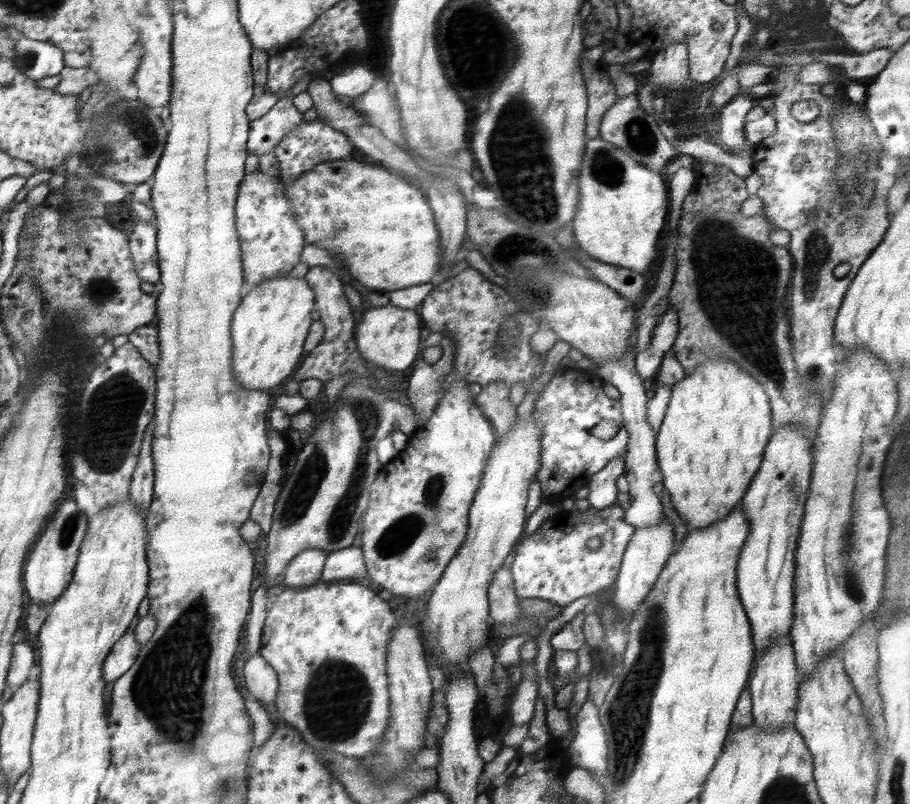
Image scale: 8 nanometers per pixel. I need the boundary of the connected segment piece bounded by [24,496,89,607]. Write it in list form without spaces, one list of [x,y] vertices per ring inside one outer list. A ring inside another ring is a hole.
[[[69,496],[61,501],[56,514],[51,516],[48,526],[44,527],[44,532],[41,532],[40,538],[37,539],[24,567],[29,602],[40,607],[49,607],[55,603],[74,579],[76,560],[79,560],[78,550],[80,544],[84,544],[89,526],[89,517],[80,510],[74,500],[74,496]]]

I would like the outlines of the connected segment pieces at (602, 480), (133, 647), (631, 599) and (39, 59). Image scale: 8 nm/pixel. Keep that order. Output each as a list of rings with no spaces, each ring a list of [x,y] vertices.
[[[622,455],[615,456],[600,472],[590,478],[590,491],[587,496],[590,507],[603,509],[614,504],[618,496],[616,479],[622,476],[624,469],[625,458]]]
[[[134,626],[129,627],[123,639],[112,648],[111,654],[107,656],[103,664],[104,679],[107,679],[108,682],[115,682],[126,674],[135,663],[141,648],[142,646],[136,641]]]
[[[666,517],[663,522],[656,526],[635,529],[634,536],[624,551],[620,573],[612,586],[614,596],[611,596],[614,609],[616,609],[620,615],[626,617],[627,622],[634,616],[636,609],[644,603],[644,599],[646,599],[648,593],[652,591],[652,586],[656,584],[656,578],[660,577],[666,561],[674,553],[673,546],[674,528],[672,528],[672,524],[666,520]]]
[[[20,38],[17,65],[32,80],[56,76],[65,67],[64,52],[58,45]]]

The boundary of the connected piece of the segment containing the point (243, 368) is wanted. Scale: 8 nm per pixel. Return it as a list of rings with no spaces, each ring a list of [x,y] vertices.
[[[282,274],[252,287],[235,310],[231,324],[234,344],[232,367],[243,388],[270,390],[292,374],[305,351],[302,344],[307,340],[310,324],[314,322],[310,312],[315,304],[315,289],[304,276]]]

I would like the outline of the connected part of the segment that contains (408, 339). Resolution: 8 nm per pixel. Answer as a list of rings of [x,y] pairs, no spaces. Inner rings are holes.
[[[390,304],[384,308],[370,308],[356,325],[356,340],[361,357],[373,367],[390,371],[406,370],[412,366],[420,350],[420,318],[414,309],[406,310]]]

